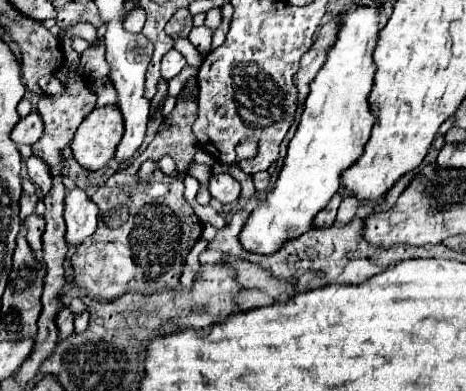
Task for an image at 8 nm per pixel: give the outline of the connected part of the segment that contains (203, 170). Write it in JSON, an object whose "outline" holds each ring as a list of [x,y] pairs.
{"outline":[[[192,162],[187,170],[187,174],[195,177],[200,184],[208,185],[212,171],[210,166]]]}

